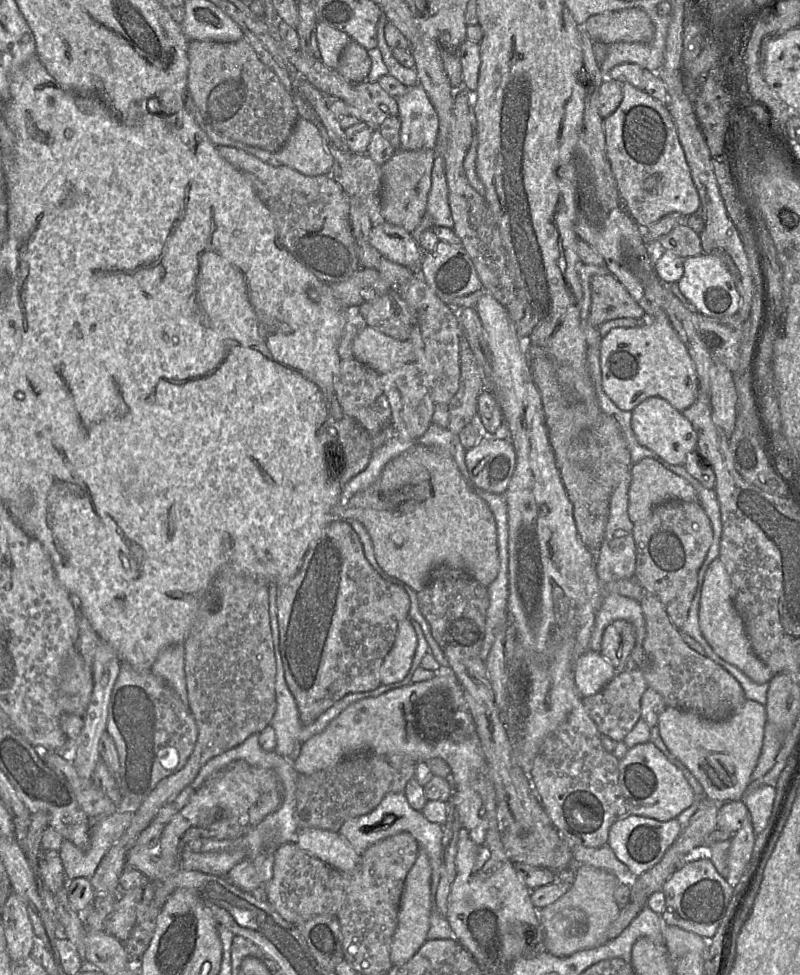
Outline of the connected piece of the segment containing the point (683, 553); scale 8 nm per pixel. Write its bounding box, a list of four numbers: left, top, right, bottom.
[633,501,713,629]

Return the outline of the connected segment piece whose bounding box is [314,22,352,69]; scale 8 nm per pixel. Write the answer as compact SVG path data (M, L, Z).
M318 22L314 33L323 64L336 69L343 49L352 40L349 35L325 23Z

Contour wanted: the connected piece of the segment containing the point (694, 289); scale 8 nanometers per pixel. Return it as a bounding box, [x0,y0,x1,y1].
[678,253,740,317]

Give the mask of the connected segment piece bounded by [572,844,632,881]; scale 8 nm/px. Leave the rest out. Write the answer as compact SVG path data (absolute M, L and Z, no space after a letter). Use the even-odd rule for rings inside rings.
M608 844L599 848L590 848L583 845L572 845L575 864L584 864L604 869L615 874L620 879L630 881L629 870L614 854Z

